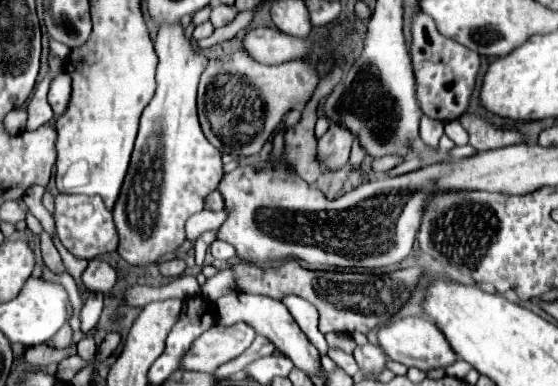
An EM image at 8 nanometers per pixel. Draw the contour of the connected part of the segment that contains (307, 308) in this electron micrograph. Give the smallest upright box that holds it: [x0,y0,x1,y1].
[283,295,329,355]

